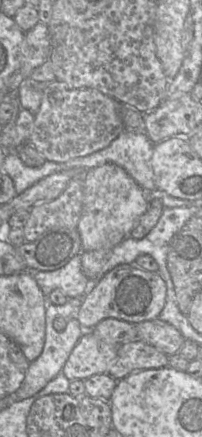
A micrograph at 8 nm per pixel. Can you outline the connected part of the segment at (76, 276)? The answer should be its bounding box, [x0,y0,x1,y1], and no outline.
[33,253,90,298]

